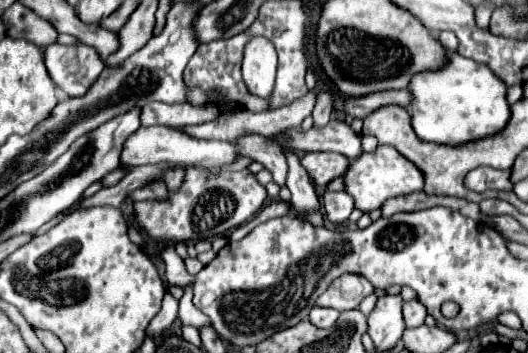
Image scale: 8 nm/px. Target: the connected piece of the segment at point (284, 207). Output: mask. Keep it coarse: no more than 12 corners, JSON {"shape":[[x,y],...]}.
{"shape":[[270,202],[250,222],[246,234],[258,224],[290,214],[288,204]]}

